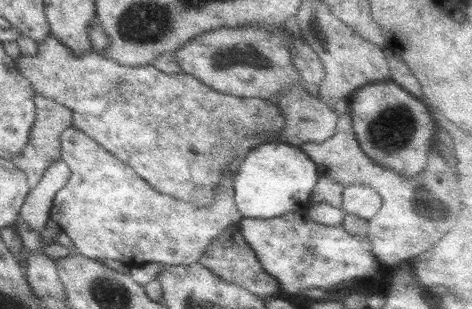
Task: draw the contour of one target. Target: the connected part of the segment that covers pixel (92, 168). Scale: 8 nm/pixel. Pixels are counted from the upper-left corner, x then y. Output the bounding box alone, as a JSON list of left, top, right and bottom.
[49,127,243,268]

